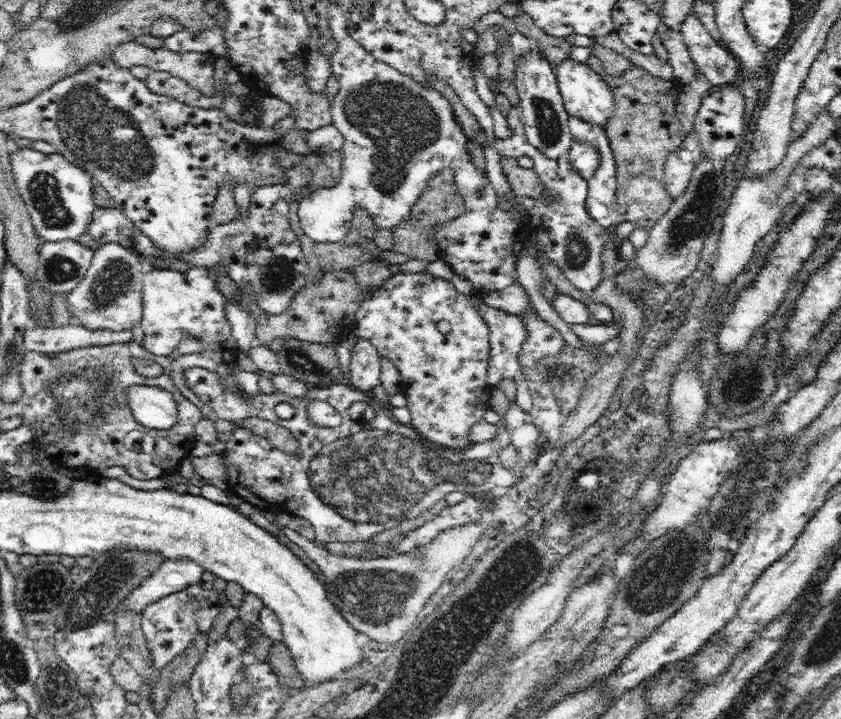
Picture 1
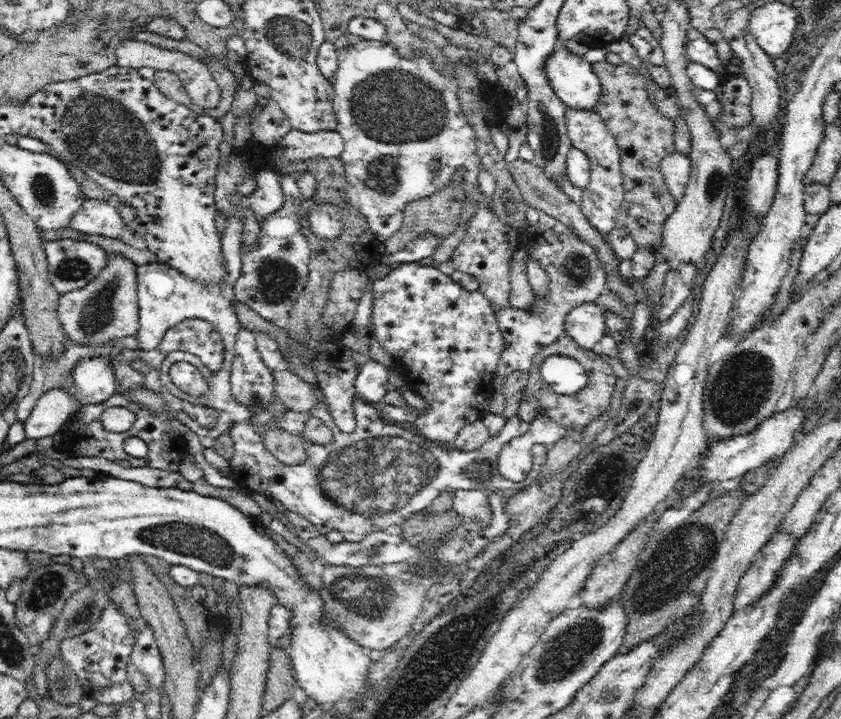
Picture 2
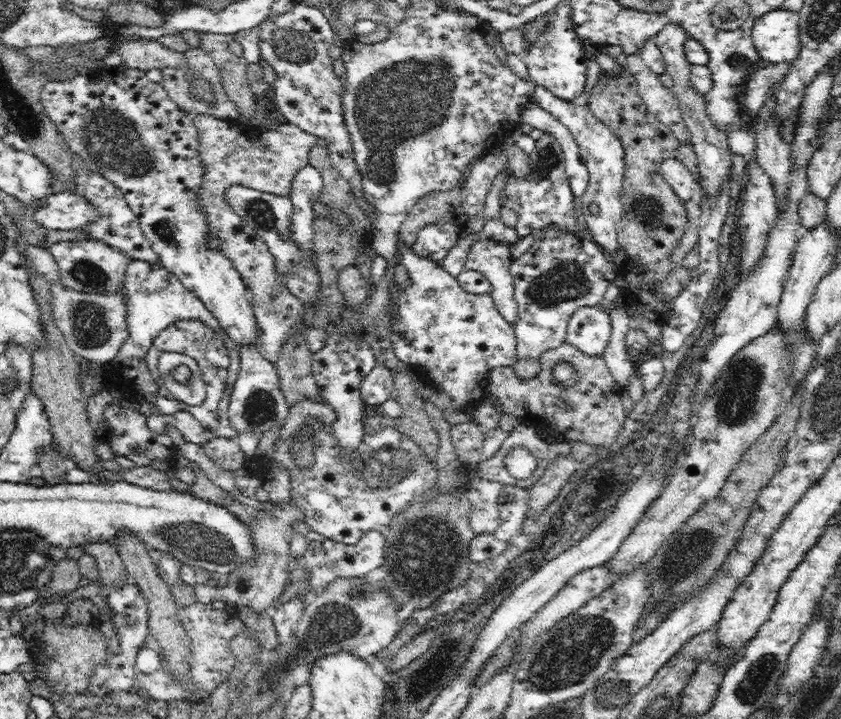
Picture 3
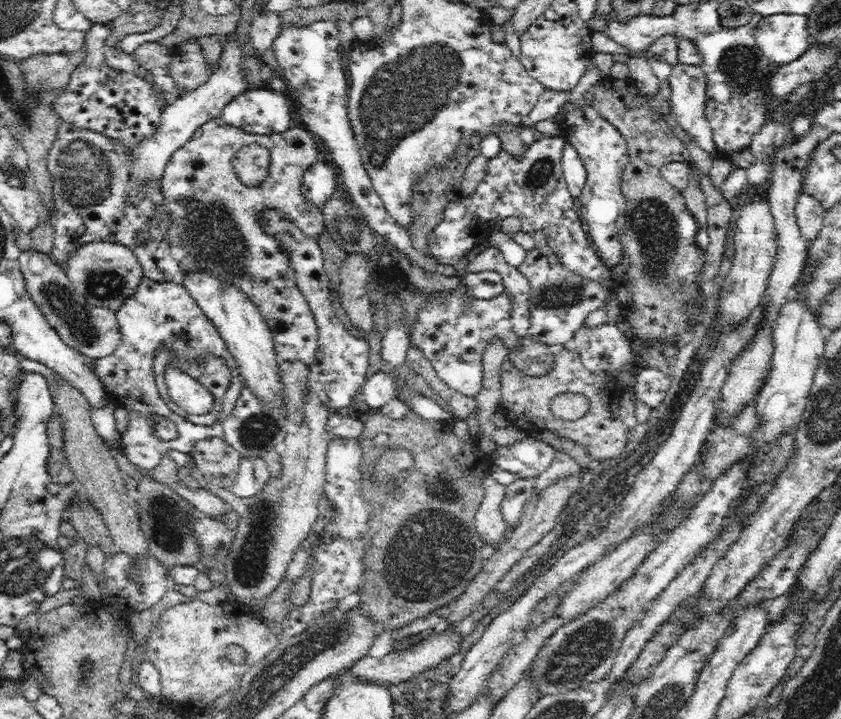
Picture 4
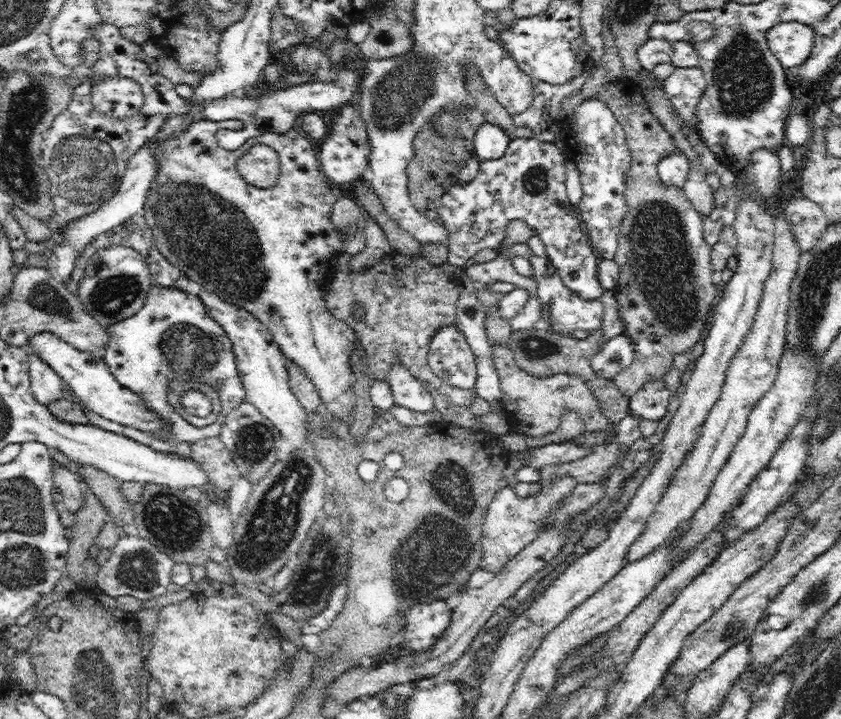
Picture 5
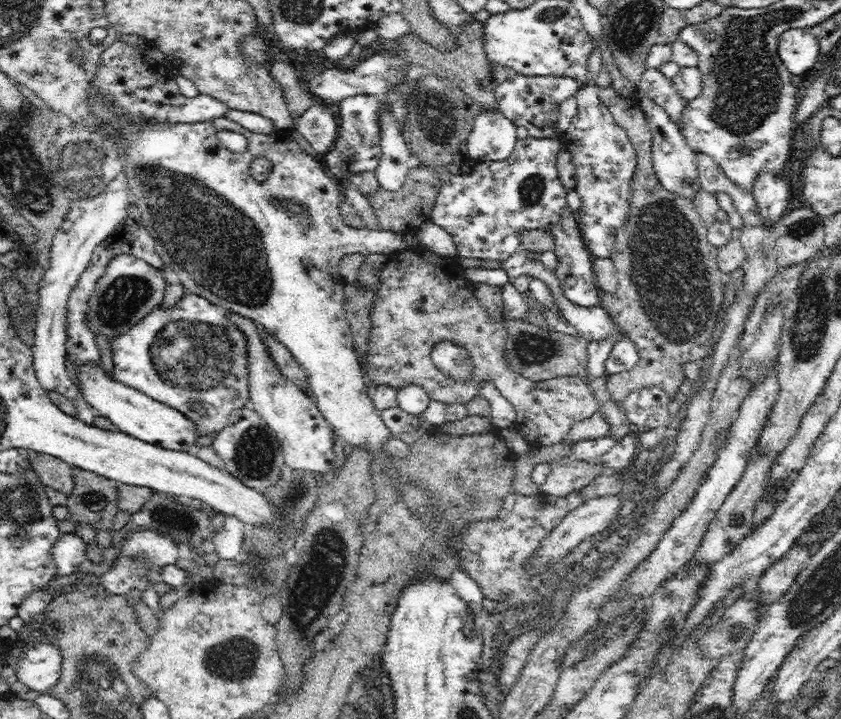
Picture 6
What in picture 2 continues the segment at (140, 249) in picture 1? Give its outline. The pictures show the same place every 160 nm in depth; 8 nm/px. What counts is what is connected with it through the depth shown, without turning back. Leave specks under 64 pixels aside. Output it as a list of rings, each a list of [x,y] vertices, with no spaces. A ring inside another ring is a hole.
[[[84,199],[82,208],[75,214],[74,218],[70,220],[69,227],[82,233],[118,238],[118,240],[122,240],[122,242],[128,243],[131,246],[136,244],[136,237],[138,235],[132,227],[124,224],[124,220],[121,219],[117,207],[104,199]]]

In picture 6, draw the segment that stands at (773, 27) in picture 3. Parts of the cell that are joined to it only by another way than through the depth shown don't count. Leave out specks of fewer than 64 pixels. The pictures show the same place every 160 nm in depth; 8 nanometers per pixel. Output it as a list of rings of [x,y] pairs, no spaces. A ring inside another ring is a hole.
[[[794,28],[786,30],[779,39],[778,53],[785,68],[794,74],[811,75],[819,60],[819,43],[810,30]]]

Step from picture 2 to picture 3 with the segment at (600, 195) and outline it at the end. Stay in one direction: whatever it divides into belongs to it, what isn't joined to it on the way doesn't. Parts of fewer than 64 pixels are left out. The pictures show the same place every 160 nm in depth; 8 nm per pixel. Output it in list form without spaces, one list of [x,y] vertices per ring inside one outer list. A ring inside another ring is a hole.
[[[538,84],[534,88],[533,102],[551,112],[563,126],[570,130],[576,140],[582,160],[589,170],[589,183],[586,192],[580,198],[585,222],[590,229],[593,240],[601,246],[610,258],[616,257],[616,250],[620,247],[616,228],[624,213],[623,201],[621,200],[626,166],[623,144],[617,135],[602,123],[602,120],[592,114],[586,103],[562,100]]]

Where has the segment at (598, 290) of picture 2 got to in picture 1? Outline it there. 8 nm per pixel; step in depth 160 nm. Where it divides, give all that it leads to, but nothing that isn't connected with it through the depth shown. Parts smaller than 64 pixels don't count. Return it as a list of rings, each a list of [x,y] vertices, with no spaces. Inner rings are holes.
[[[525,136],[496,139],[493,146],[501,157],[509,156],[518,160],[521,156],[528,156],[533,160],[533,169],[548,189],[548,196],[538,198],[527,211],[527,216],[536,224],[537,244],[578,290],[585,293],[594,290],[602,281],[602,253],[610,239],[606,228],[600,226],[586,210],[587,181],[570,164],[568,156],[548,158],[530,145]],[[477,295],[474,297],[476,299],[476,307],[480,311],[480,315],[486,321],[488,325],[488,338],[490,339],[490,354],[488,358],[488,385],[492,388],[496,388],[498,383],[504,378],[514,379],[516,383],[516,398],[515,402],[517,405],[526,412],[531,412],[532,410],[532,395],[528,390],[528,381],[526,381],[526,375],[522,373],[522,365],[518,361],[518,352],[522,350],[522,344],[526,342],[526,325],[522,321],[522,317],[514,316],[509,312],[492,308],[482,301],[482,296]]]

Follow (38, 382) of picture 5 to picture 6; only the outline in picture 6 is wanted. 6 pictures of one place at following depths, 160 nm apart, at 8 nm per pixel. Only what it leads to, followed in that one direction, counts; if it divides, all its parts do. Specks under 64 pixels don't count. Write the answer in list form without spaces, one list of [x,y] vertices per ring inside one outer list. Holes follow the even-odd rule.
[[[123,172],[117,174],[116,178],[111,180],[100,194],[77,201],[71,201],[70,210],[64,222],[53,236],[52,246],[50,248],[49,268],[46,269],[46,274],[44,274],[44,277],[39,282],[34,344],[31,347],[34,372],[36,377],[38,377],[38,382],[42,385],[42,389],[46,389],[48,392],[56,391],[74,402],[79,389],[71,381],[65,365],[65,356],[67,355],[65,345],[67,341],[67,302],[69,300],[69,294],[71,288],[78,282],[80,276],[89,266],[95,247],[103,243],[108,236],[121,230],[124,222],[126,222],[127,208],[130,203],[132,203],[132,196],[126,175]]]

